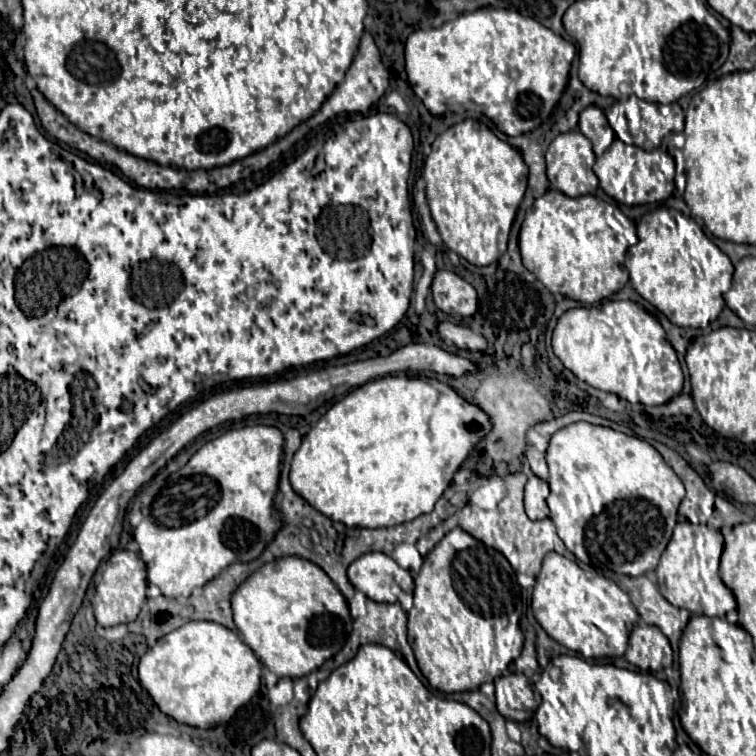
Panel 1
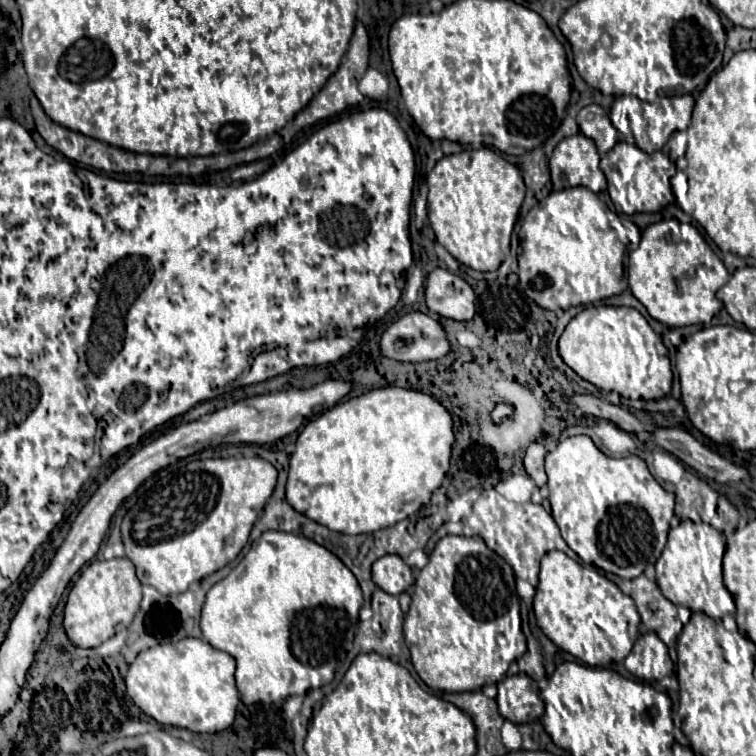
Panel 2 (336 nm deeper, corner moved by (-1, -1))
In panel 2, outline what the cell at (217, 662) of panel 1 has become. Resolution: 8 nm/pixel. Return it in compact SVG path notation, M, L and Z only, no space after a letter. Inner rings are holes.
M185 637L173 645L163 643L139 653L137 659L129 665L125 683L127 683L127 693L133 699L133 703L145 715L151 715L157 723L185 727L195 733L219 733L233 723L237 705L239 705L239 691L235 685L235 667L237 663L231 655L211 647L205 639Z

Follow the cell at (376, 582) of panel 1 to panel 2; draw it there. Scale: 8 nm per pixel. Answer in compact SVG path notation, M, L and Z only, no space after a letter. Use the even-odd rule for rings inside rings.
M385 555L373 563L373 583L389 595L399 595L413 585L413 573L399 555Z

